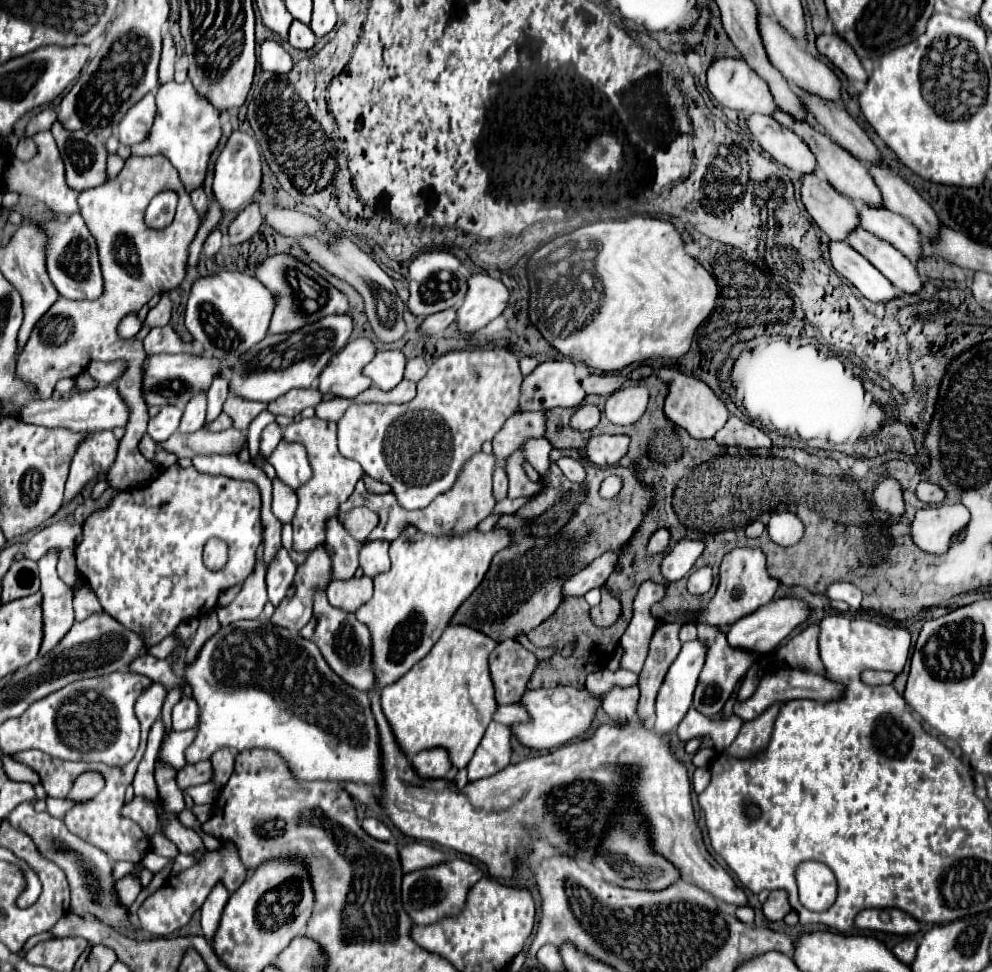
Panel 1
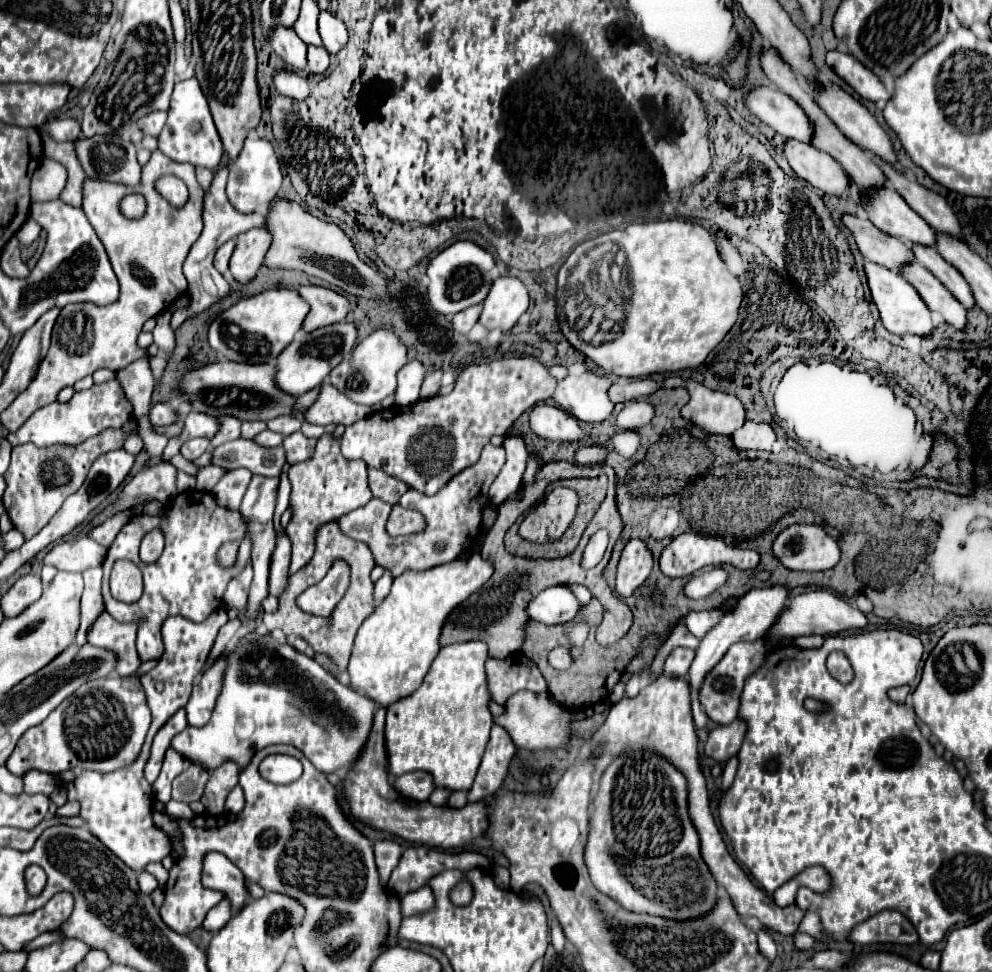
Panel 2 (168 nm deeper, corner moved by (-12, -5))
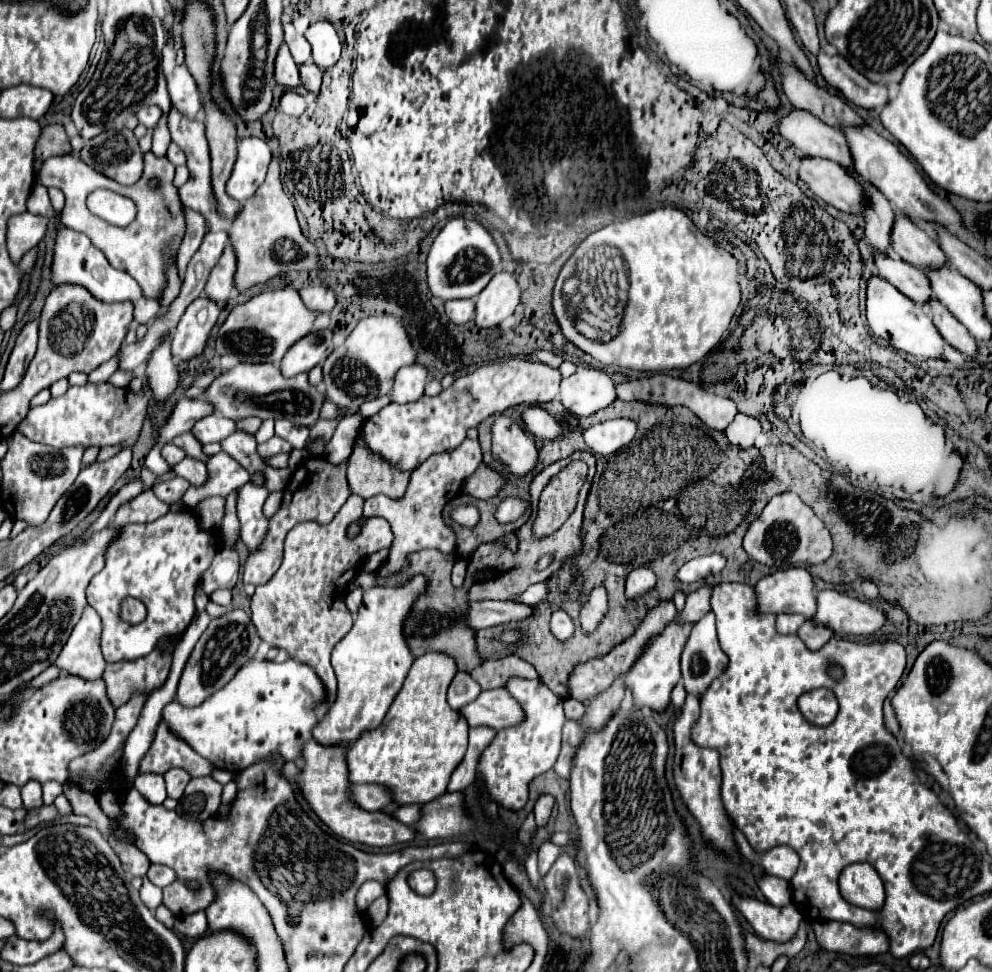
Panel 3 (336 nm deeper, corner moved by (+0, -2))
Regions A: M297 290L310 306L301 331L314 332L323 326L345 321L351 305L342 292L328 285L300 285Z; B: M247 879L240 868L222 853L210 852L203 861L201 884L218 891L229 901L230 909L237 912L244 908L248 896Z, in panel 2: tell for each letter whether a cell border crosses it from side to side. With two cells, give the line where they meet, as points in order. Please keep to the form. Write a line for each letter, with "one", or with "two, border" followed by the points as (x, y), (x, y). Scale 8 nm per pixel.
A: one
B: one

